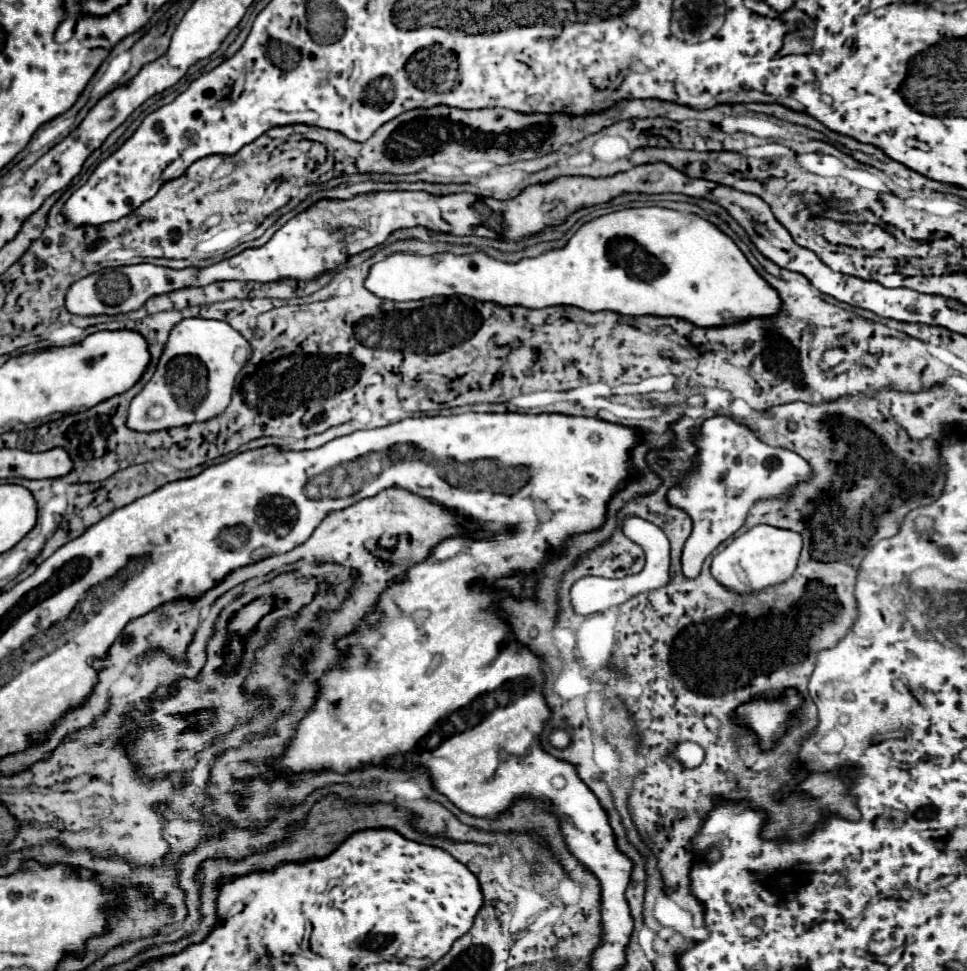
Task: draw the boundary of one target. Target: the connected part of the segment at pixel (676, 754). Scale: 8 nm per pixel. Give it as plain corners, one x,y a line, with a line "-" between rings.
678,742
670,756
684,768
696,768
704,760
705,750
694,742

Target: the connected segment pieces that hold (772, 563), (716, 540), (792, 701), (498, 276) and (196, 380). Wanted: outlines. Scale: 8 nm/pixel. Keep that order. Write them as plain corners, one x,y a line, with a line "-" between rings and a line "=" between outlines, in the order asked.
758,524
734,538
732,544
714,556
712,574
716,574
716,580
724,582
724,586
730,590
740,590
740,594
762,590
792,576
792,570
796,570
800,556
800,546
800,534
792,534
792,530
780,530
768,524
=
712,416
712,418
704,420
700,424
700,428
696,430
694,446
696,446
696,456
692,460
690,472
686,472
666,494
668,504
684,510
694,522
694,530
686,542
684,554
682,554
682,566
684,566
684,574
688,574
688,578
692,578
692,574
698,574
704,558
744,524
752,502
762,500
762,498
786,498
786,496
790,496
790,490
798,482
802,482
810,476
810,464
804,458
800,458
798,454
794,454
786,448
776,448
776,446
762,442
748,426
736,422
730,416
=
786,690
782,698
776,700
754,698
754,702
744,704
740,710
736,710
736,722
750,726
758,734
762,750
768,750
786,732
786,720
790,712
794,712
800,704
802,698
796,690
=
660,206
624,208
598,216
582,224
564,248
548,250
540,256
522,258
512,264
494,260
484,252
462,256
448,252
434,256
394,252
372,264
364,286
378,298
394,302
464,294
476,300
496,302
500,306
546,308
568,304
588,312
612,310
628,316
678,316
688,318
688,322
696,326
724,326
728,322
744,321
744,318
762,318
780,310
780,298
776,290
772,290
768,282
750,266
740,248
724,232
696,214
682,214
=
210,318
180,320
170,330
154,376
130,402
126,426
138,432
152,432
214,418
226,410
234,378
250,356
250,344
230,324

